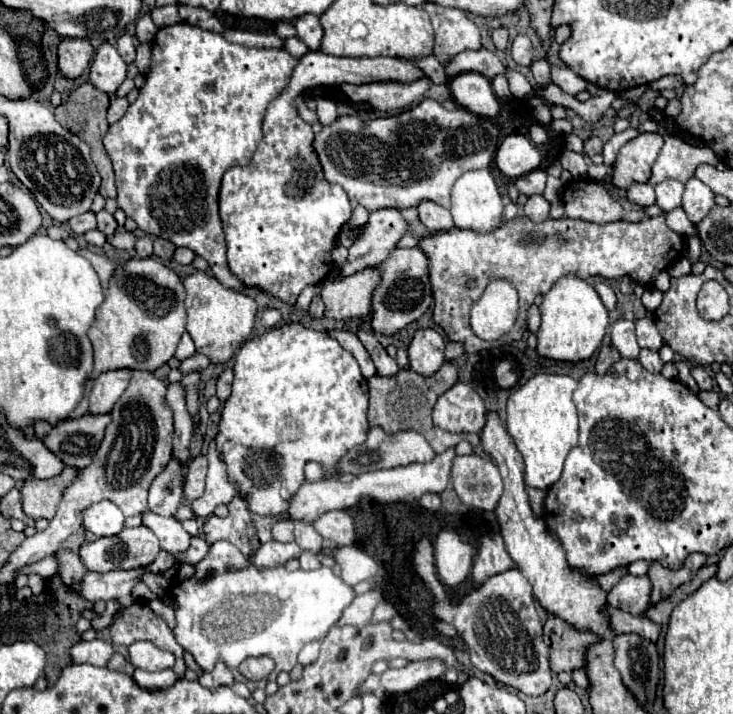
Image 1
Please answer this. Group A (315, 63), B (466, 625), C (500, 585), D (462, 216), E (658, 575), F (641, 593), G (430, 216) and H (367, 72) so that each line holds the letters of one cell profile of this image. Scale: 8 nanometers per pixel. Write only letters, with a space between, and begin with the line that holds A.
A H
B C
D
E
F
G

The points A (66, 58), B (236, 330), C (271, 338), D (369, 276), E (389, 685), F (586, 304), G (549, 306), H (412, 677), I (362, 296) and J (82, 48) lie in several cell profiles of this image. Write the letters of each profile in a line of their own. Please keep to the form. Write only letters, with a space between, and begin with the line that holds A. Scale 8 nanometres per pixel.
A J
B
C
D I
E H
F G

